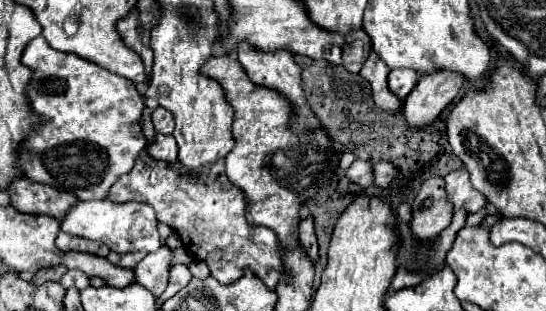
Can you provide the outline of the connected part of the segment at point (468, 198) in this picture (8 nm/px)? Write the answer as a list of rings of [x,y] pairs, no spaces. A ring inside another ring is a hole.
[[[467,169],[451,171],[445,177],[445,189],[447,189],[449,201],[455,203],[455,211],[467,209],[469,213],[475,213],[487,203],[485,195],[481,195],[477,189],[473,189]]]

